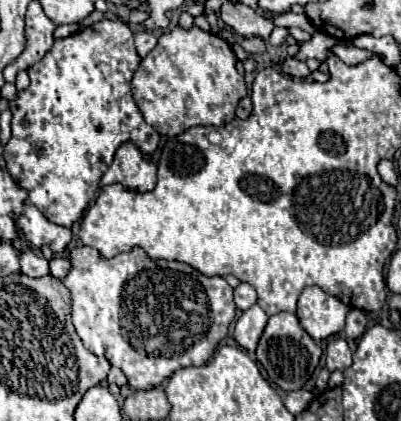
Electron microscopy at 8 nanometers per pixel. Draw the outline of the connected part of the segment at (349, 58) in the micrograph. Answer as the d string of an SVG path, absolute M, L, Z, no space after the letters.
M336 45L331 49L331 52L338 56L342 62L346 64L360 64L366 58L372 56L370 50L360 50L360 48L346 48L344 45Z

